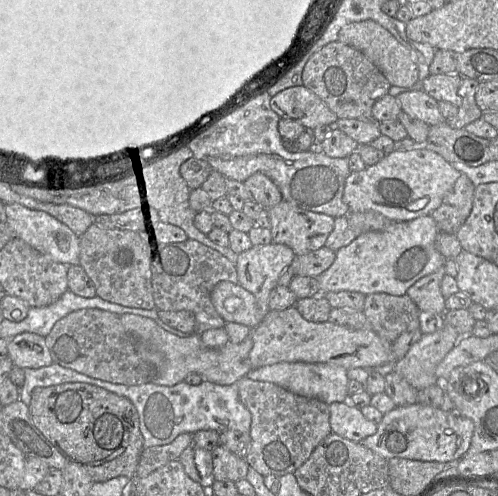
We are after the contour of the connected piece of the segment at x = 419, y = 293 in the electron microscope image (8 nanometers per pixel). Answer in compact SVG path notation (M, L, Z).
M440 267L408 288L407 295L415 302L420 311L430 311L437 314L446 312L445 298L440 287L445 274L444 267Z

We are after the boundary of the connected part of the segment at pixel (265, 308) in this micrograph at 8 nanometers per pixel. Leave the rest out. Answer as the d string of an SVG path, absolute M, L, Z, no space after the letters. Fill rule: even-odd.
M277 243L253 246L238 254L238 284L255 296L263 316L270 311L271 290L278 285L281 274L294 258L295 254L290 247Z

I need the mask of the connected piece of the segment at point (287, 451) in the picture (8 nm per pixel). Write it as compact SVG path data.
M249 379L235 382L239 399L251 414L251 442L245 459L262 476L293 474L318 444L332 433L329 405L315 398L294 394L274 383Z

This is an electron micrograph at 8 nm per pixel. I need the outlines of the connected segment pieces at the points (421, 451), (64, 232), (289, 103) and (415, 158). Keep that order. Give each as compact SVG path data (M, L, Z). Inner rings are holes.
M416 402L409 406L396 406L384 414L375 434L360 443L386 460L397 457L418 461L451 462L459 461L464 456L470 447L473 432L474 422L471 419Z
M6 204L5 214L5 224L14 238L21 239L56 262L67 266L79 264L80 237L65 224L43 211L32 210L20 204Z
M303 85L277 93L271 98L270 105L280 118L295 121L309 131L339 119L316 94Z
M425 146L394 150L378 163L351 172L345 181L343 201L350 212L371 210L392 221L411 221L437 209L460 175L452 164Z

